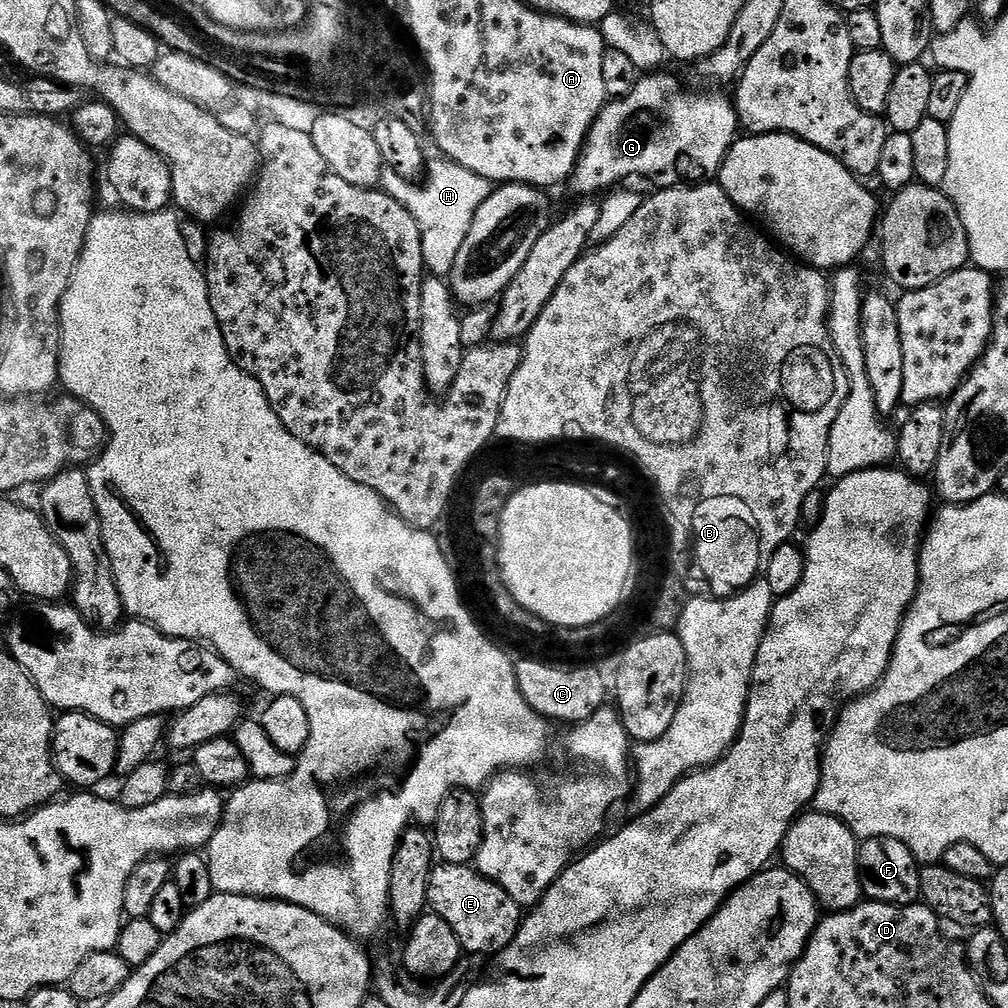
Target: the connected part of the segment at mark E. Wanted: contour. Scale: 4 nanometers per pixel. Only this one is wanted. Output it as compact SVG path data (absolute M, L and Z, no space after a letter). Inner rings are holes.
M437 863L430 874L428 908L454 930L465 953L477 952L488 957L514 942L514 934L518 934L522 919L520 904L514 902L502 886L477 872L472 864Z

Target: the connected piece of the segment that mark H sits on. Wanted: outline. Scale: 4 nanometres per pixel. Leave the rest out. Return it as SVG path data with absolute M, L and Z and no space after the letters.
M447 158L439 159L427 165L428 177L425 178L424 184L403 180L397 172L388 170L382 177L382 188L388 195L393 196L418 224L422 236L422 258L425 269L431 275L446 278L454 270L454 258L458 258L458 250L462 250L462 242L466 242L466 234L470 234L470 226L474 222L474 214L478 212L478 206L482 206L482 202L490 196L494 185L492 181L482 178L482 174L474 174L474 170L466 170L466 166L458 166Z

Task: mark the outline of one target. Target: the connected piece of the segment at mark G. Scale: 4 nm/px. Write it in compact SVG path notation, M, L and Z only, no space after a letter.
M648 74L637 79L630 94L609 99L605 103L588 131L588 137L584 139L576 169L570 177L570 185L577 192L577 197L595 197L595 192L615 189L631 181L628 180L631 176L641 176L656 184L652 186L662 189L699 184L719 173L726 154L738 139L735 103L720 92L695 92L692 88L683 88L672 76L658 75Z

